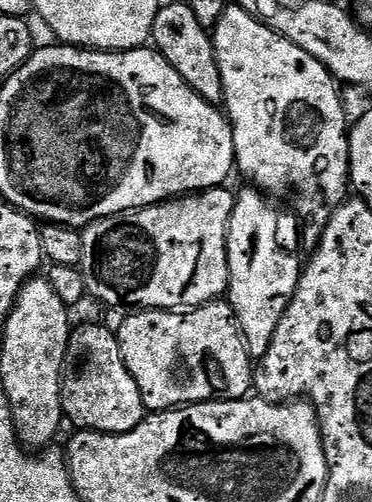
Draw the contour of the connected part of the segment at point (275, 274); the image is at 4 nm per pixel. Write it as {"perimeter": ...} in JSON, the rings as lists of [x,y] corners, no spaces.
{"perimeter":[[[256,189],[245,190],[249,191],[236,192],[227,229],[227,261],[229,262],[227,301],[233,307],[233,315],[237,319],[237,326],[241,328],[241,336],[245,339],[245,347],[249,350],[250,359],[259,361],[267,353],[271,345],[271,337],[275,337],[275,329],[279,329],[279,321],[301,279],[303,263],[287,248],[281,247],[280,213],[265,200],[268,198],[262,192]]]}

